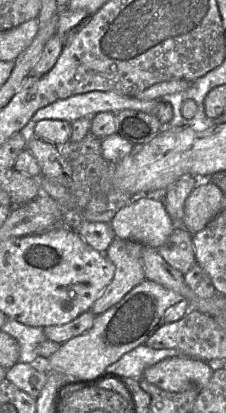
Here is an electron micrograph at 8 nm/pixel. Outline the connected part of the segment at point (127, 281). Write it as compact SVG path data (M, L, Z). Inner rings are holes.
M115 238L105 252L114 264L115 274L111 283L93 303L89 312L98 316L117 304L135 286L146 280L144 246L131 240Z

